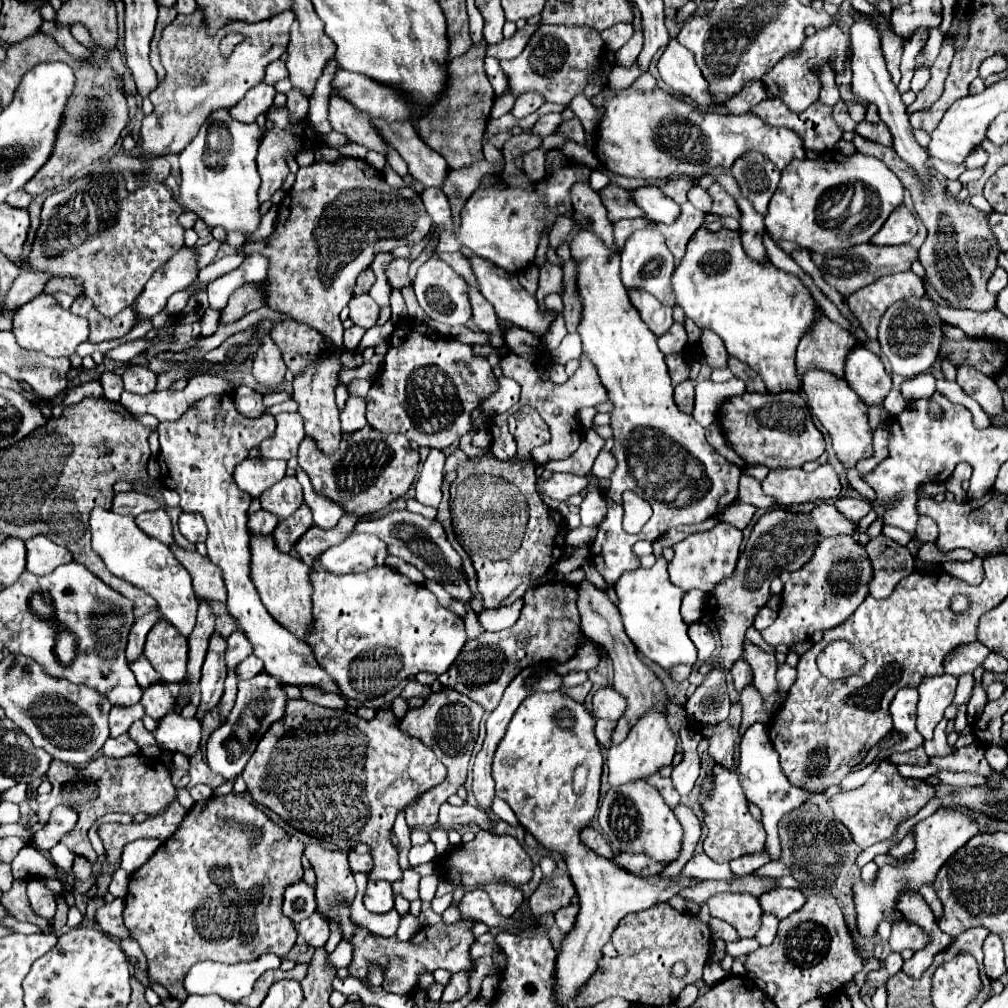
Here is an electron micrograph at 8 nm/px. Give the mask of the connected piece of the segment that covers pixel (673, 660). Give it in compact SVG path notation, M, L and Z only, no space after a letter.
M657 556L655 566L649 570L637 568L627 572L625 578L619 578L613 588L617 594L617 608L623 618L625 632L643 656L667 670L677 664L695 664L697 648L689 640L687 624L679 614L685 592L669 582L667 560L663 556Z

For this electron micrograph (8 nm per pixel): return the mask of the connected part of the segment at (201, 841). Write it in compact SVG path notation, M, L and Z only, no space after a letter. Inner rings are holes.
M237 794L197 802L183 818L179 830L129 880L123 920L147 958L149 982L159 982L173 998L183 1002L187 992L181 980L201 960L237 964L257 960L269 952L285 958L295 944L297 930L283 916L281 902L287 884L303 878L301 848L301 840L285 836L285 830L271 824L265 812L257 812L257 806Z

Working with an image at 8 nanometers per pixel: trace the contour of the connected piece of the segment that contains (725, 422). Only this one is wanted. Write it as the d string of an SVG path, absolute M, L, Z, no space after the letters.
M791 392L791 394L741 394L735 398L729 398L719 408L719 422L723 426L727 442L735 448L739 456L745 458L747 464L765 464L767 468L799 468L809 460L817 460L825 452L825 438L815 428L811 420L811 412L805 404L805 400Z

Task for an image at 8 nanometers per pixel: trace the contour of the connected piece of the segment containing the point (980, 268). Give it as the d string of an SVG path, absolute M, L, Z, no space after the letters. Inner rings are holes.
M855 134L853 144L857 152L863 152L867 156L879 158L887 168L891 168L901 184L911 190L913 202L915 202L915 212L921 218L921 222L927 226L929 236L925 244L919 250L919 262L925 268L925 276L931 282L931 286L953 306L953 308L971 308L979 312L987 312L995 308L995 296L987 292L985 284L991 276L991 272L997 268L997 256L999 256L999 246L995 244L995 238L989 230L987 218L983 212L973 208L967 202L959 202L953 196L947 194L945 188L933 178L933 188L929 194L921 192L919 182L915 180L911 168L897 156L893 148L875 144L865 140L863 136Z

